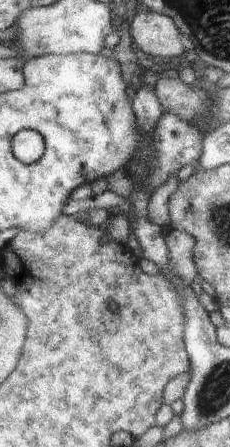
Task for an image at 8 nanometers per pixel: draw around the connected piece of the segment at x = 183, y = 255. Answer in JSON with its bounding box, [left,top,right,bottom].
[165,227,198,284]

